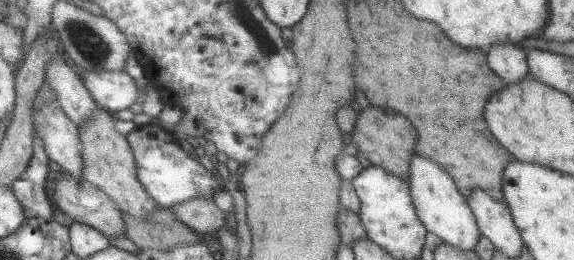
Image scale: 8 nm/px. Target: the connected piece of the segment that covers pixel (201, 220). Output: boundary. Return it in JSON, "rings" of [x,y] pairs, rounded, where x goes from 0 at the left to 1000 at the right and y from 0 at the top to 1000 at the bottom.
{"rings":[[[340,762],[308,785],[298,808],[312,827],[315,850],[322,850],[329,869],[354,896],[382,896],[389,877],[389,815],[376,765]]]}

